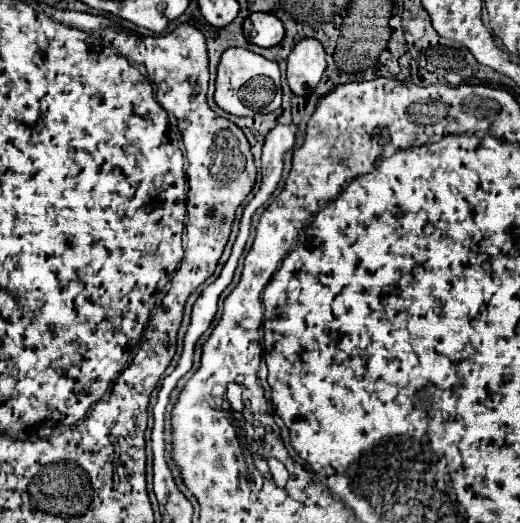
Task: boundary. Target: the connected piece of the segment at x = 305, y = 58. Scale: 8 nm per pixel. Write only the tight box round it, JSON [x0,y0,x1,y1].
[288,39,326,97]

